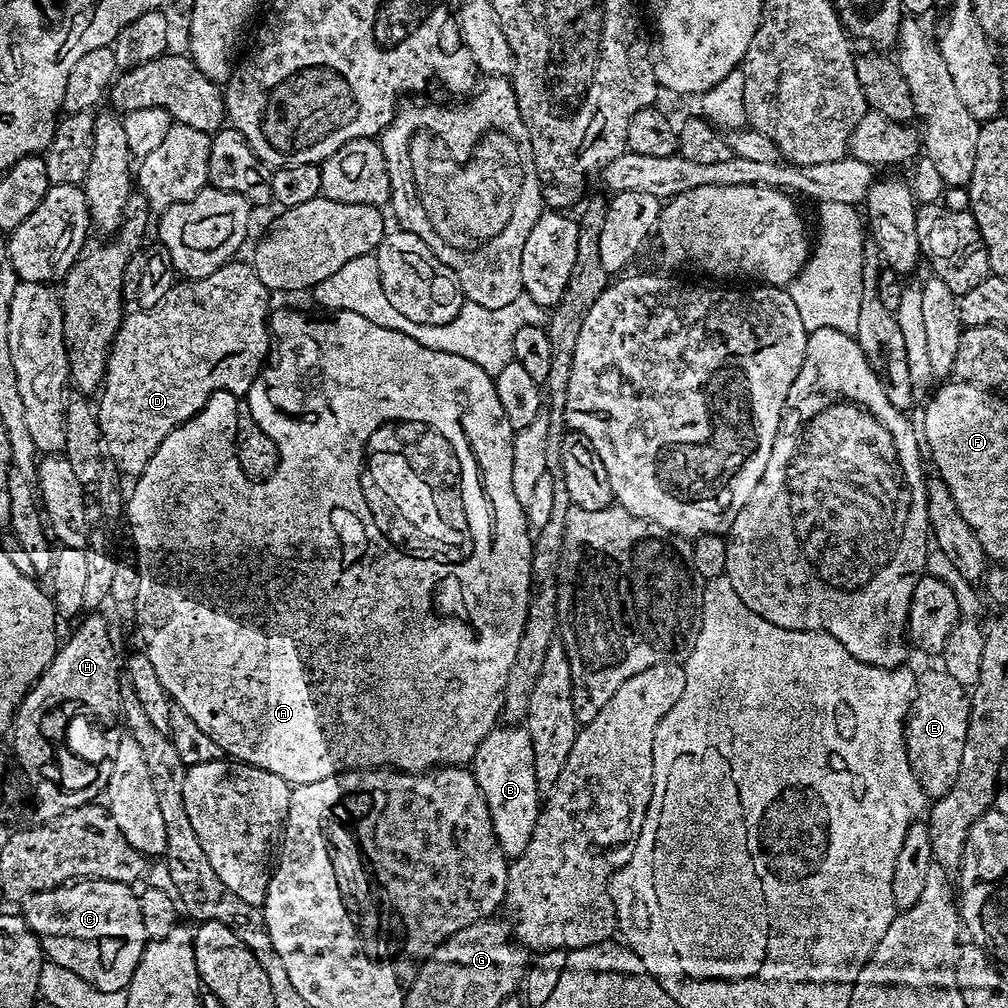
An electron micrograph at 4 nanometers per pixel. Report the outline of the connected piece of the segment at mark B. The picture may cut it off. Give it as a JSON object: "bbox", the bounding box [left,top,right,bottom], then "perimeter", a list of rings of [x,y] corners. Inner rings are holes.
{"bbox":[470,726,542,858],"perimeter":[[[497,726],[482,738],[470,771],[486,798],[498,846],[509,858],[521,856],[530,846],[534,826],[540,817],[542,793],[534,778],[534,746],[524,726]]]}

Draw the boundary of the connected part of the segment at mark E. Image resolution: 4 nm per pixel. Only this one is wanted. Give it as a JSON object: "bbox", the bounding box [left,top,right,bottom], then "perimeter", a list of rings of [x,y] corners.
{"bbox":[904,667,971,802],"perimeter":[[[943,667],[928,668],[917,675],[912,709],[904,721],[904,741],[910,766],[929,801],[933,802],[945,795],[958,778],[971,709],[969,689],[950,678]]]}

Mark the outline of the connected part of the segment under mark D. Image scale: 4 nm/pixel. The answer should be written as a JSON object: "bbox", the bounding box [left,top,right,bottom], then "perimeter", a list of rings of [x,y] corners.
{"bbox":[98,258,269,478],"perimeter":[[[236,258],[206,278],[177,283],[158,307],[129,311],[125,315],[112,344],[104,387],[98,396],[105,449],[125,477],[135,478],[144,472],[166,434],[182,426],[191,416],[197,416],[214,393],[232,392],[237,398],[243,397],[243,392],[244,395],[251,393],[252,384],[269,359],[268,299],[269,290],[251,263],[244,261],[243,264]]]}

